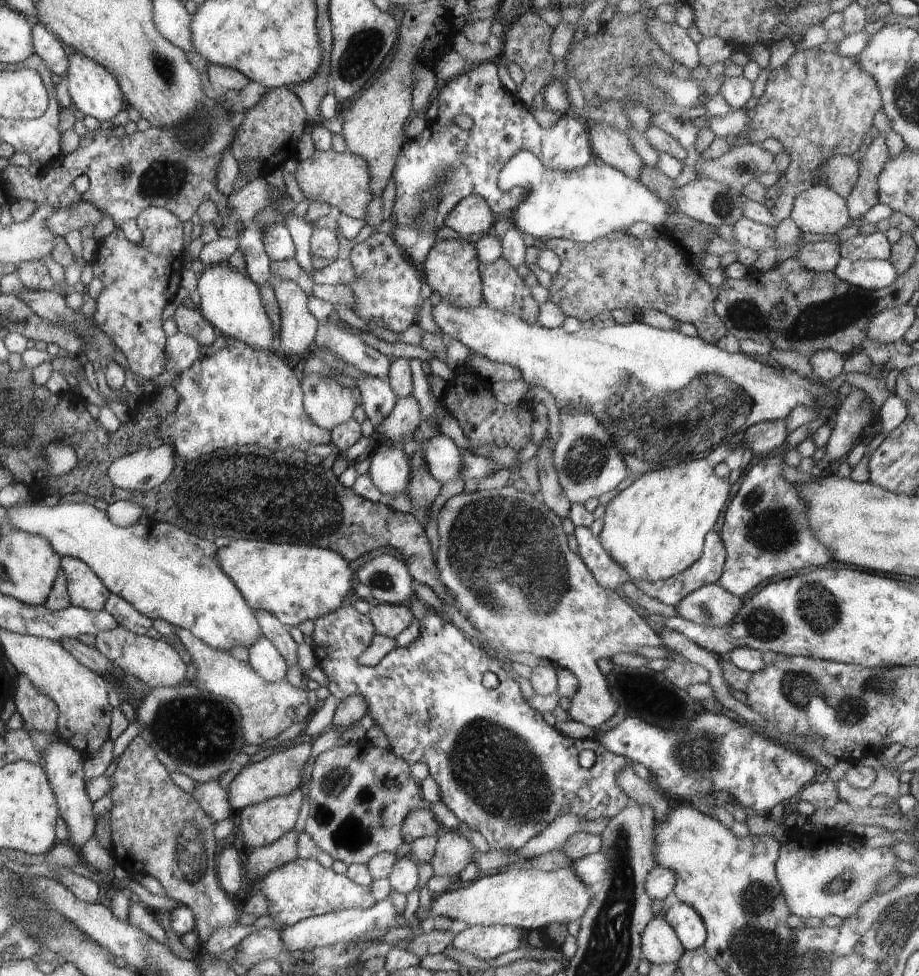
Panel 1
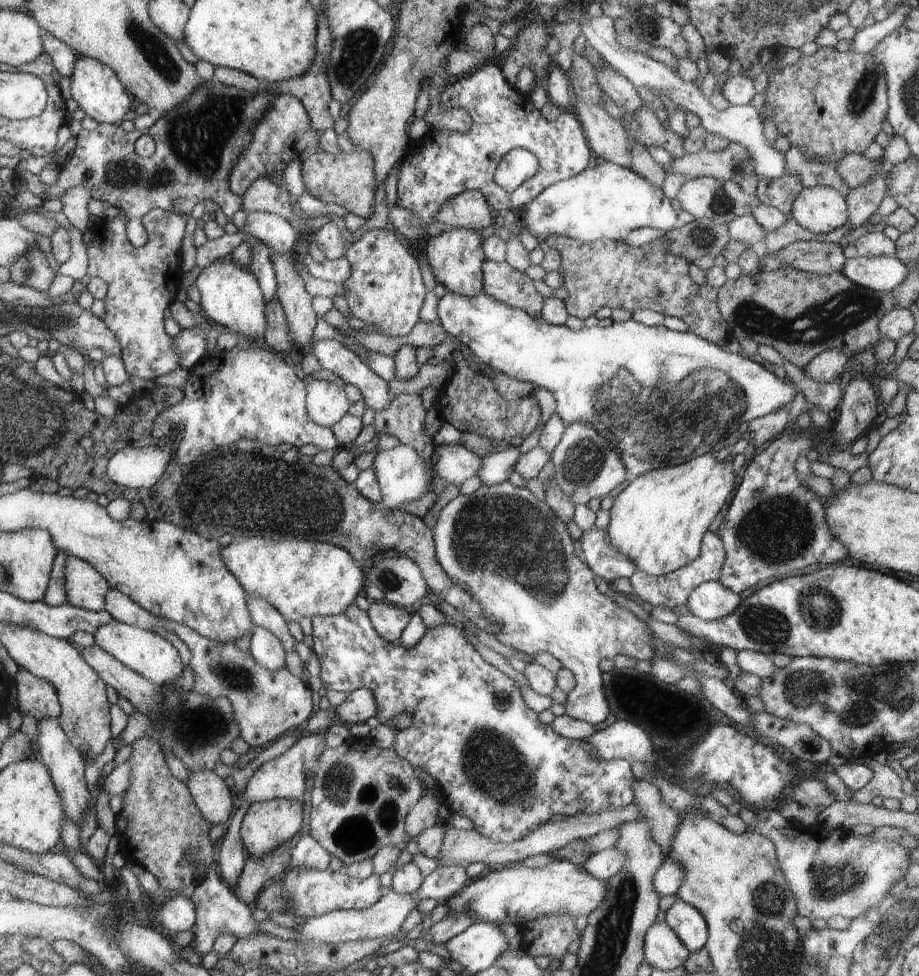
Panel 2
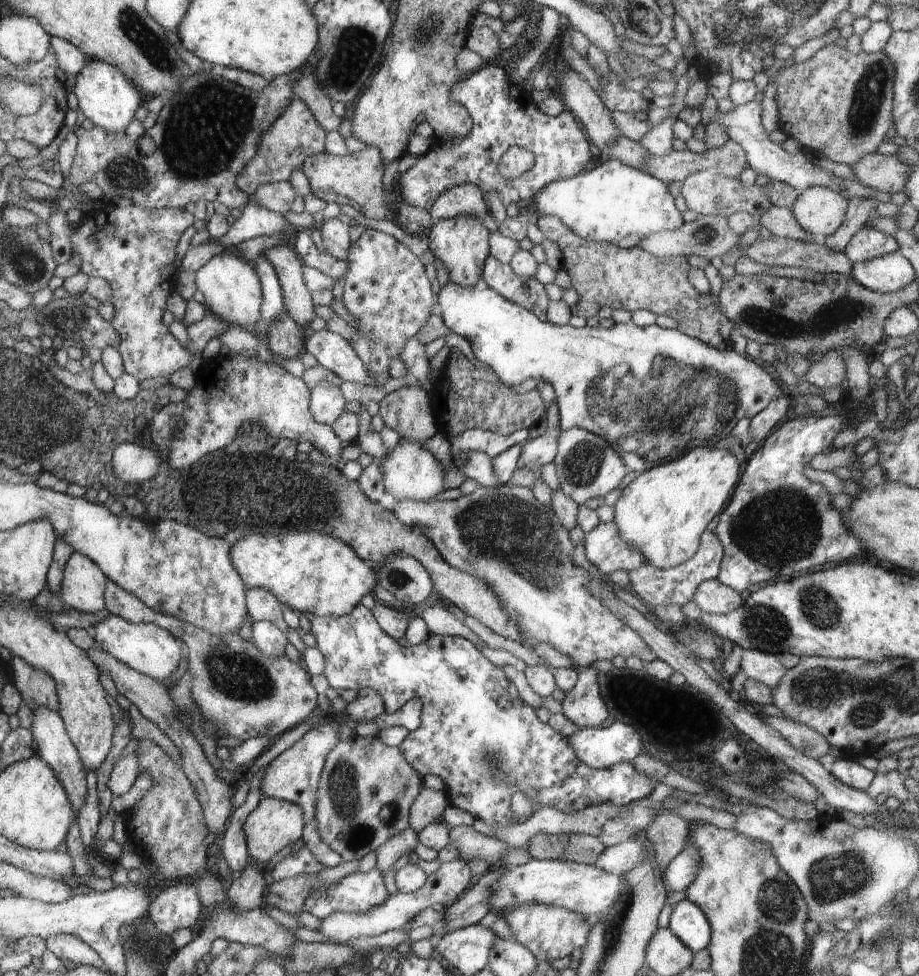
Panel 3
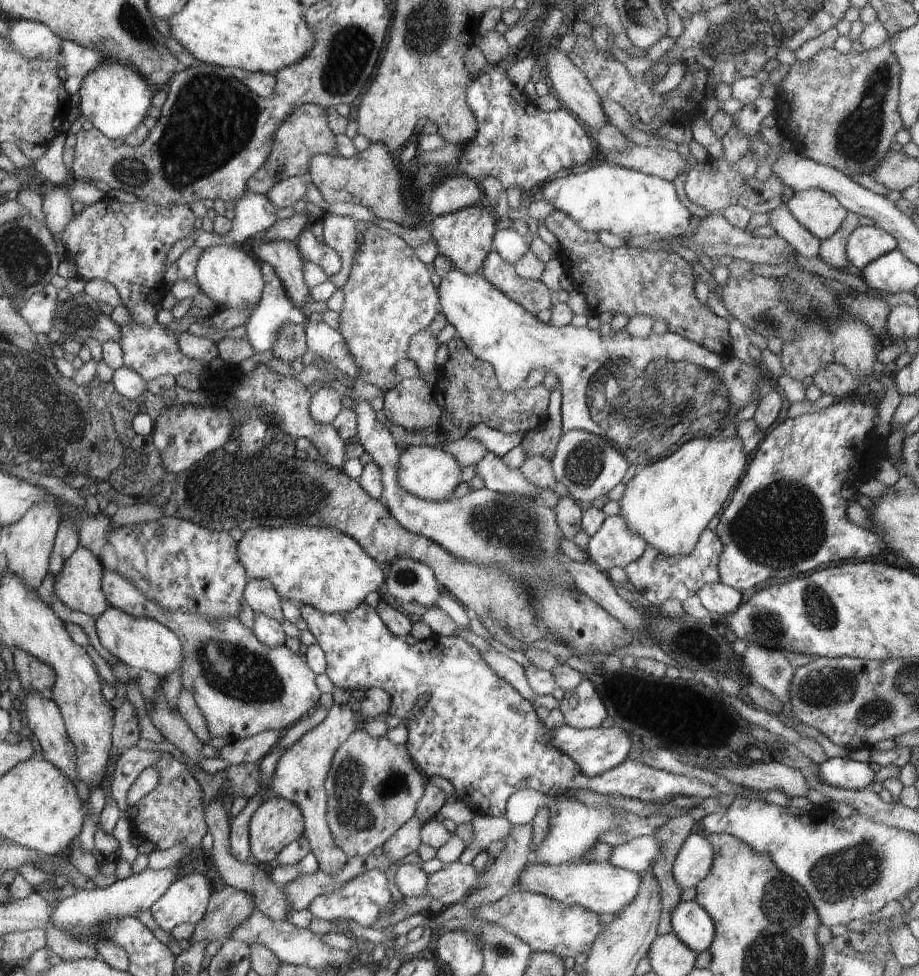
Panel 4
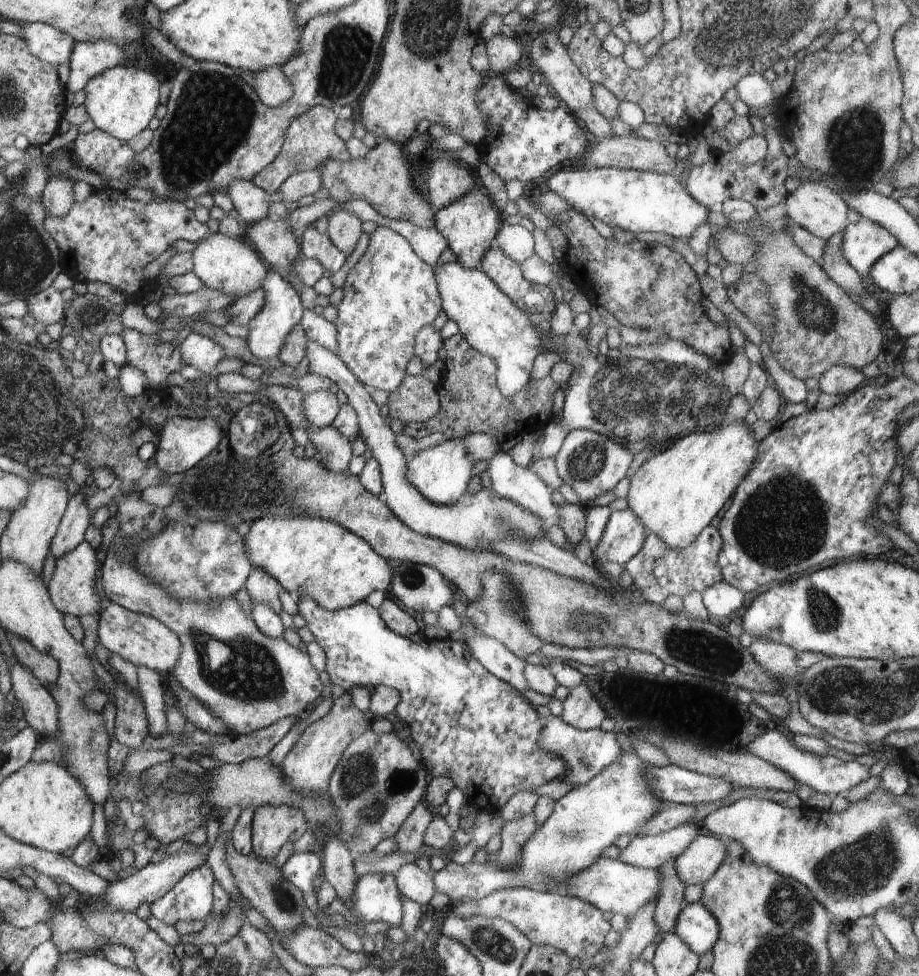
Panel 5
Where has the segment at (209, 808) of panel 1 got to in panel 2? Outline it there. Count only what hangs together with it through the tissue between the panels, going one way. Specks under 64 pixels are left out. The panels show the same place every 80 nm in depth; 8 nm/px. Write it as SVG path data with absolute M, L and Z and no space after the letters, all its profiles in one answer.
M214 771L189 772L187 784L193 799L211 825L226 822L232 810L237 807L235 792Z

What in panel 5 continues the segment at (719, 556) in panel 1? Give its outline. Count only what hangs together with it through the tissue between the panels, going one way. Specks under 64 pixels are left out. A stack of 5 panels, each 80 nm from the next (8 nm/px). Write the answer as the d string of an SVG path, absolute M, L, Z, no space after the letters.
M708 526L690 545L682 549L672 549L655 535L648 533L642 550L623 568L632 577L632 583L651 604L662 606L670 595L684 597L692 592L702 593L712 584L723 581L718 567L718 556L722 549L719 530Z

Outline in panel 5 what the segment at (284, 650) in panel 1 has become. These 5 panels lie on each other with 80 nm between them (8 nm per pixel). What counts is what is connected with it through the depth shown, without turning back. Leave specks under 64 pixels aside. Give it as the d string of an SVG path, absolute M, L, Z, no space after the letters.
M256 568L245 585L252 601L269 605L278 613L283 610L279 600L281 587L272 575Z

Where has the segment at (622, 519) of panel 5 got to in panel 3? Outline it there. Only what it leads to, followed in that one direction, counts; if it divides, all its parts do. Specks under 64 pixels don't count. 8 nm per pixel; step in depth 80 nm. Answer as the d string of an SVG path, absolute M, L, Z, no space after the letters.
M614 520L598 524L592 532L585 534L585 538L586 558L596 566L601 577L606 578L614 570L630 573L644 562L642 552L619 536Z

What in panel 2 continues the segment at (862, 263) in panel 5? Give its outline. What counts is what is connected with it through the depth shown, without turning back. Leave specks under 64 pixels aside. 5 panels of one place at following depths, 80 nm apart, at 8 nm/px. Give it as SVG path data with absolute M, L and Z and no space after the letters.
M868 232L843 248L847 259L858 257L895 256L896 245L884 232Z

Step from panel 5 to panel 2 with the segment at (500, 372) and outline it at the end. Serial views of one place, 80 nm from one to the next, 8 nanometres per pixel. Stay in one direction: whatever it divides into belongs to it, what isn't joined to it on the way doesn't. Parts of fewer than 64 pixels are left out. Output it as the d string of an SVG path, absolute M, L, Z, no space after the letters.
M450 291L446 292L438 301L437 314L442 328L449 335L452 334L454 338L468 346L479 362L484 362L484 364L492 367L495 371L500 371L519 381L526 381L535 387L540 386L540 388L546 388L546 390L552 392L552 396L556 400L555 411L562 417L562 420L565 420L566 425L574 421L588 421L598 432L602 433L602 436L606 437L606 440L609 440L614 450L622 457L624 466L630 471L630 474L636 474L637 476L652 469L681 465L691 458L712 452L712 448L720 440L724 440L730 434L736 433L740 424L749 423L758 417L765 417L786 405L790 406L799 391L798 385L792 379L787 376L779 378L776 374L768 371L759 360L750 358L742 352L728 353L718 345L704 340L694 333L673 331L664 326L649 327L633 319L621 323L614 321L610 326L606 327L596 325L587 328L583 326L575 331L566 326L566 324L551 325L542 319L535 319L527 312L506 306L483 292L478 293L475 297L463 297Z

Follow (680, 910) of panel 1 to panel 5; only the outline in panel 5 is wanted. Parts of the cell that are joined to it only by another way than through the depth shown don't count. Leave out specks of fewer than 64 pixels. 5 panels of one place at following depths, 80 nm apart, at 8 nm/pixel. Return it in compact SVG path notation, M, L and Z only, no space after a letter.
M694 902L682 908L674 933L700 956L712 951L720 930L714 914L704 904Z

